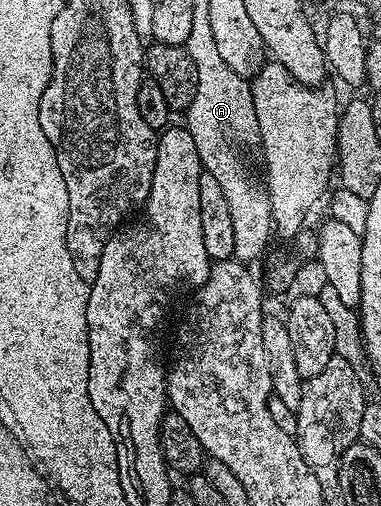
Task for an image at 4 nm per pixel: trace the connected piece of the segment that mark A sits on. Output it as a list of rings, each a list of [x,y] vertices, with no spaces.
[[[211,19],[207,20],[203,39],[195,39],[195,43],[186,43],[185,46],[190,59],[197,65],[197,93],[186,109],[185,126],[196,142],[197,155],[201,158],[204,171],[212,173],[224,190],[233,220],[233,257],[247,265],[264,253],[275,233],[269,196],[260,184],[255,183],[236,144],[241,137],[247,137],[250,133],[252,136],[256,128],[257,115],[251,83],[222,60]]]

